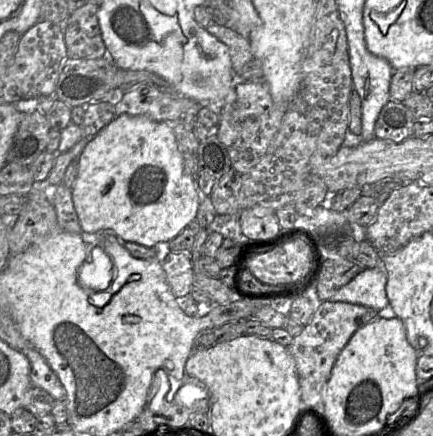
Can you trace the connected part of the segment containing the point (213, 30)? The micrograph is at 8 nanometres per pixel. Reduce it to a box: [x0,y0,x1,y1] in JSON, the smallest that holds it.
[205,25,254,75]

